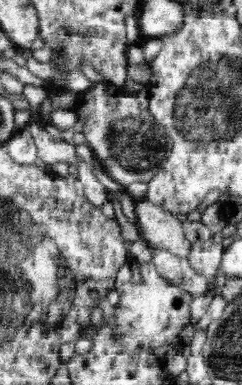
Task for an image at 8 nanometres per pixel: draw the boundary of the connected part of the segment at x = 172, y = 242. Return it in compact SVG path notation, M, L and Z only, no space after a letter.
M147 198L134 200L134 213L138 221L139 236L151 249L164 249L187 258L191 243L184 235L183 223L176 216Z

